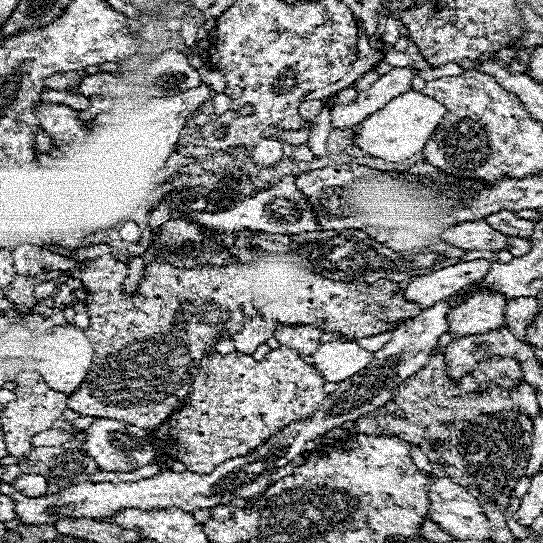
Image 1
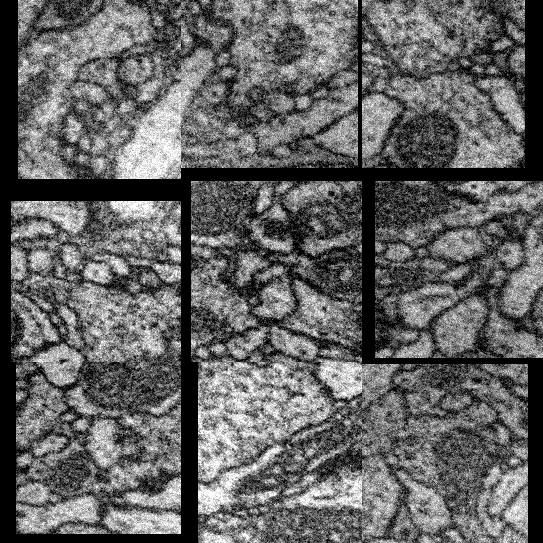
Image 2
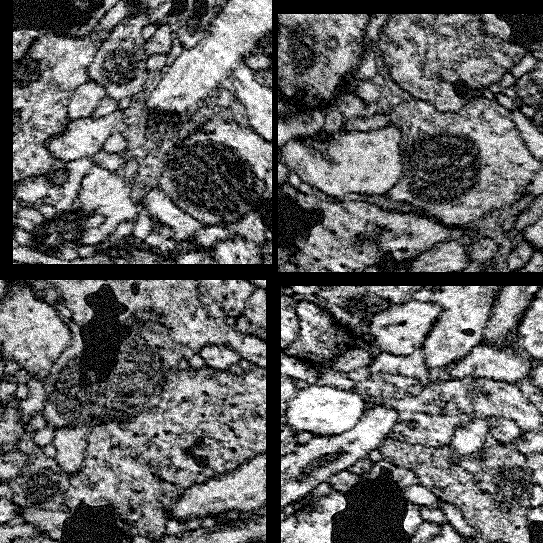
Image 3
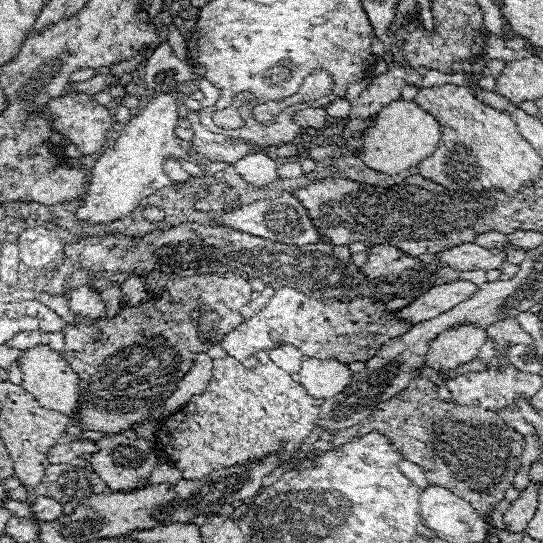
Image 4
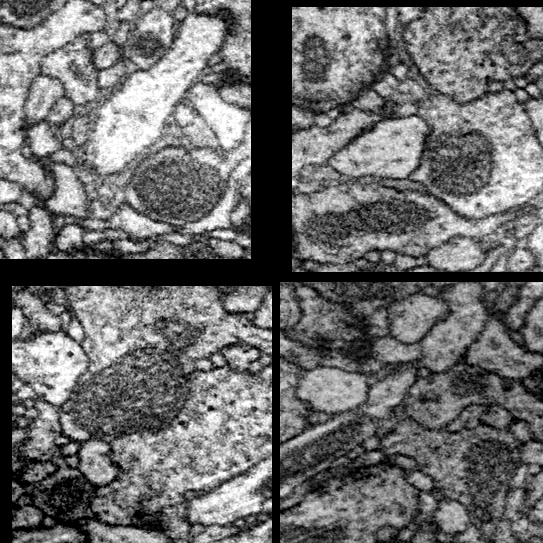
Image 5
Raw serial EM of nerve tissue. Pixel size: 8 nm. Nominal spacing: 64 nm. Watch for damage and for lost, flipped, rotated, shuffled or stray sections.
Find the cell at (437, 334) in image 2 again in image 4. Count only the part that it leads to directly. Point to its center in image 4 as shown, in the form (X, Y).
(458, 344)

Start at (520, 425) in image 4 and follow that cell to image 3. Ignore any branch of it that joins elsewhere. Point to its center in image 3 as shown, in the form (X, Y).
(505, 431)

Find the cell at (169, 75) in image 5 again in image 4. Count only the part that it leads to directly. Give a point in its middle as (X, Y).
(131, 169)

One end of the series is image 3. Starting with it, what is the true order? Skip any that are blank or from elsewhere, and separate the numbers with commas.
3, 5, 2, 1, 4

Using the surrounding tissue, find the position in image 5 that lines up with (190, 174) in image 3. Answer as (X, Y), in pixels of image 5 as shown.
(149, 184)

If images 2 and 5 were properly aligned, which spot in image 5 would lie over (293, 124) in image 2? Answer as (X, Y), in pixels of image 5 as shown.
(317, 145)

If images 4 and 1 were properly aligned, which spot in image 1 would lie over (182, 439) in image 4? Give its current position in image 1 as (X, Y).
(192, 434)

